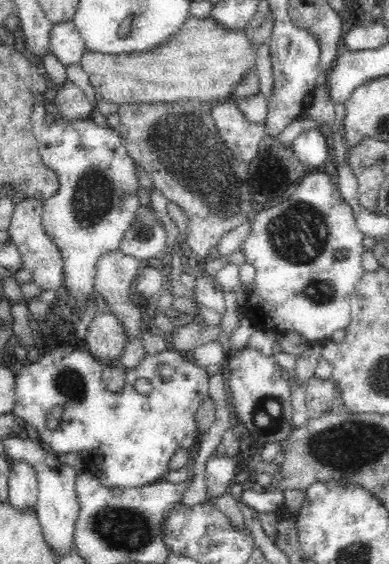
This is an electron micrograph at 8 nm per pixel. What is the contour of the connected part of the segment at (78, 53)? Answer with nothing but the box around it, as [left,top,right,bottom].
[50,21,87,68]

